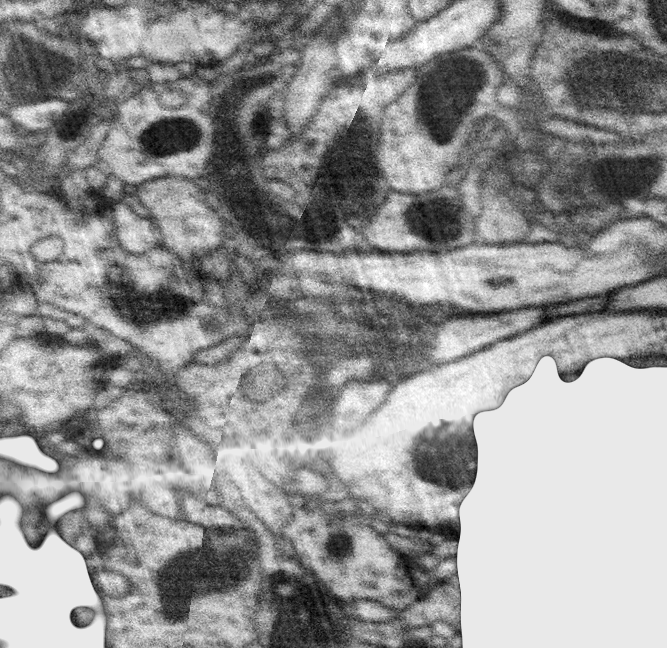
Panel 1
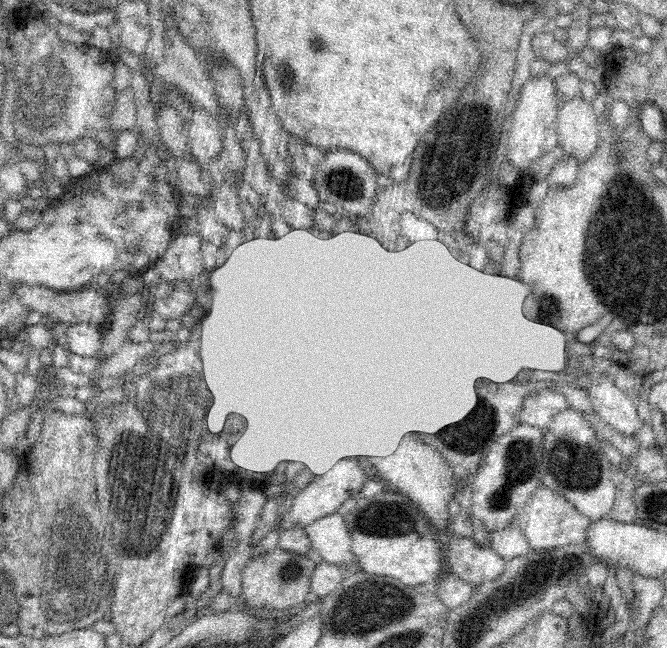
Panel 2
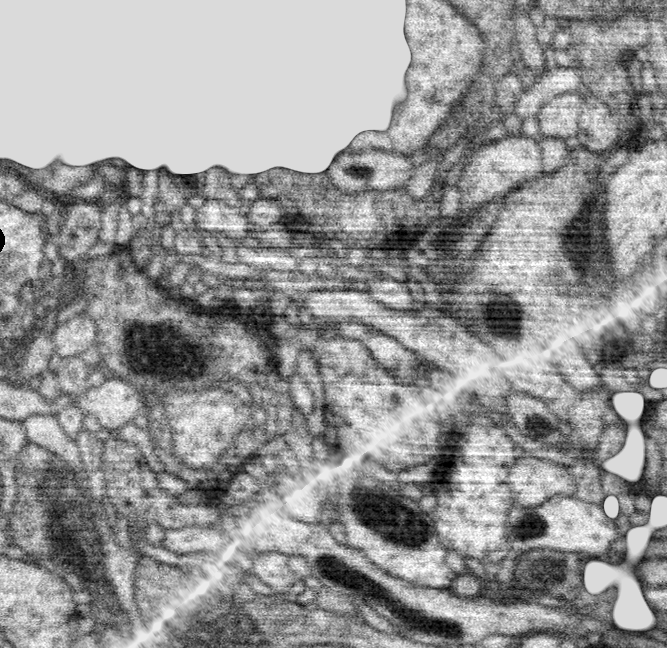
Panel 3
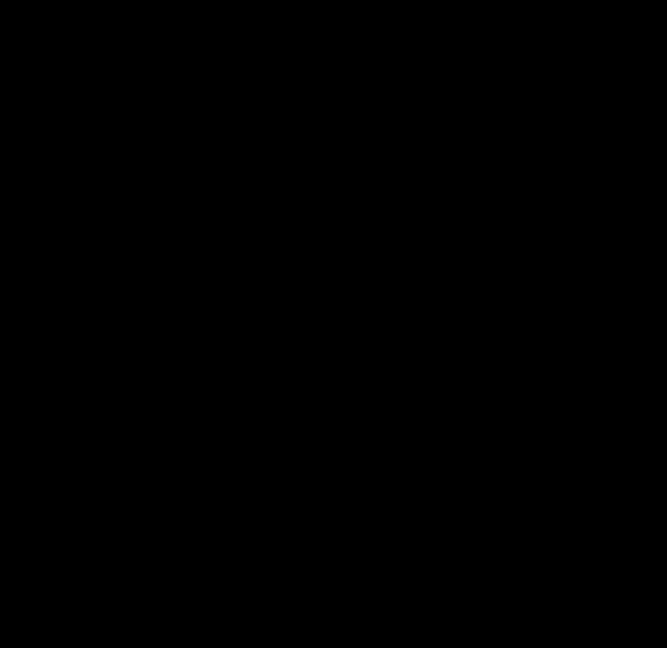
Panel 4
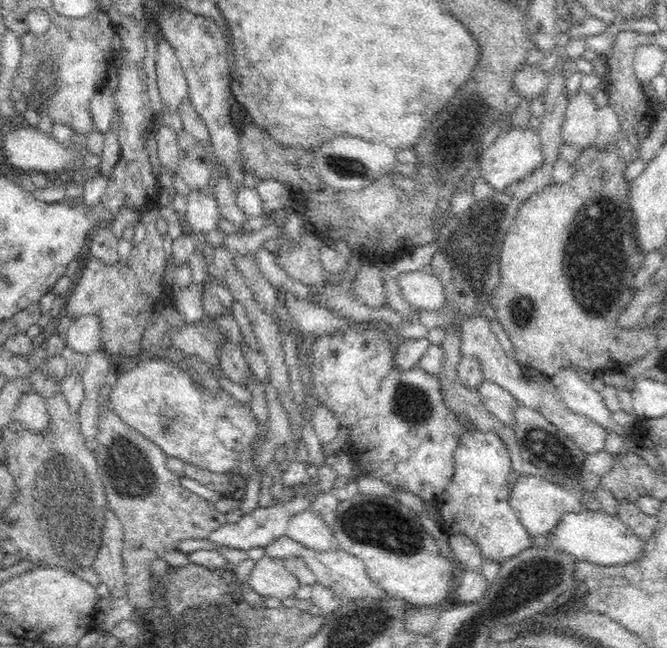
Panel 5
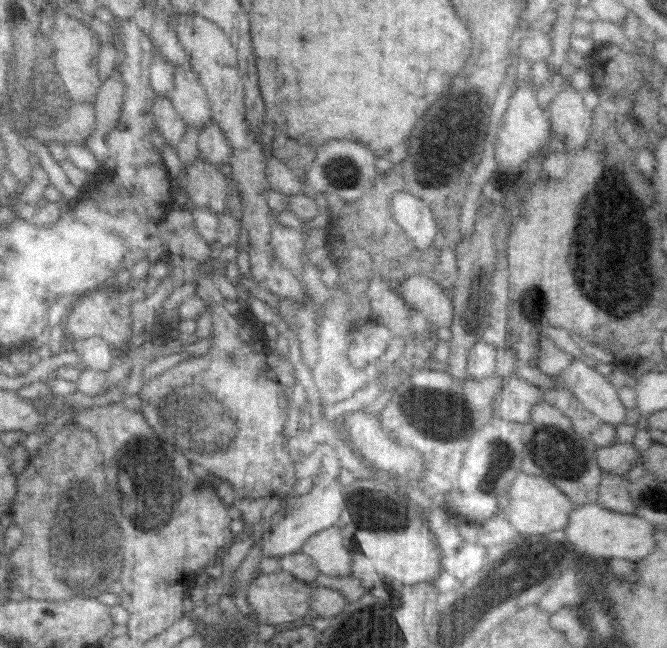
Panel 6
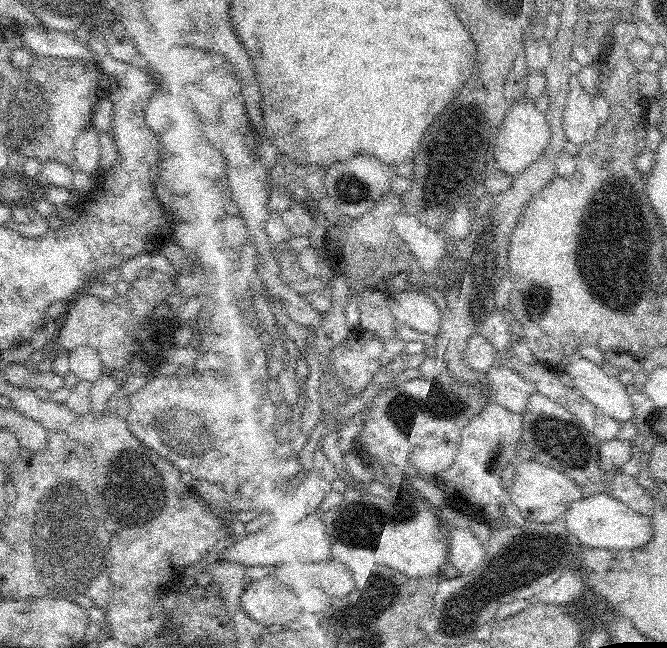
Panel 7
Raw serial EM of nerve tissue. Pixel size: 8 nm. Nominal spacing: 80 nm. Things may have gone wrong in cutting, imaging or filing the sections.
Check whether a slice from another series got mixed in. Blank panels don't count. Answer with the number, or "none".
1

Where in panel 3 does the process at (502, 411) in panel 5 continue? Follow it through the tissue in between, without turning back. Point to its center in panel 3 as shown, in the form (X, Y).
(492, 391)

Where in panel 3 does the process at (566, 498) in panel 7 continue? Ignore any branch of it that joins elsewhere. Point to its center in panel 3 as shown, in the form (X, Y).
(534, 482)

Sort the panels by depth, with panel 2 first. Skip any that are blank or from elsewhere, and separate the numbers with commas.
2, 6, 7, 5, 3

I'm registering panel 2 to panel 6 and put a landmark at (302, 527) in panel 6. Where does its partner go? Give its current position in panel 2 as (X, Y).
(299, 509)

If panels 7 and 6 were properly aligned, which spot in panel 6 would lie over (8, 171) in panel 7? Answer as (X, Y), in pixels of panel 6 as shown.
(25, 153)

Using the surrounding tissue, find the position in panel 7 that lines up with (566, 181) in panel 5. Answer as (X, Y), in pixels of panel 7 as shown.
(570, 168)

